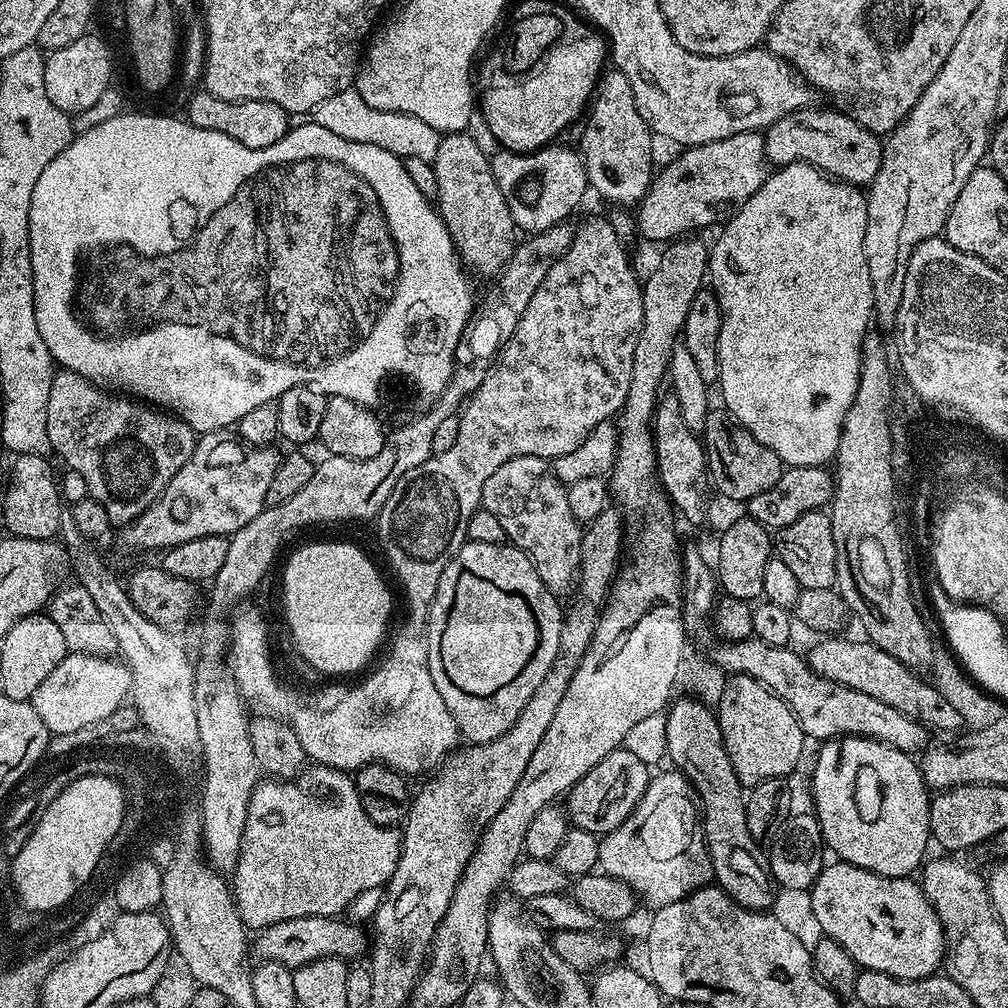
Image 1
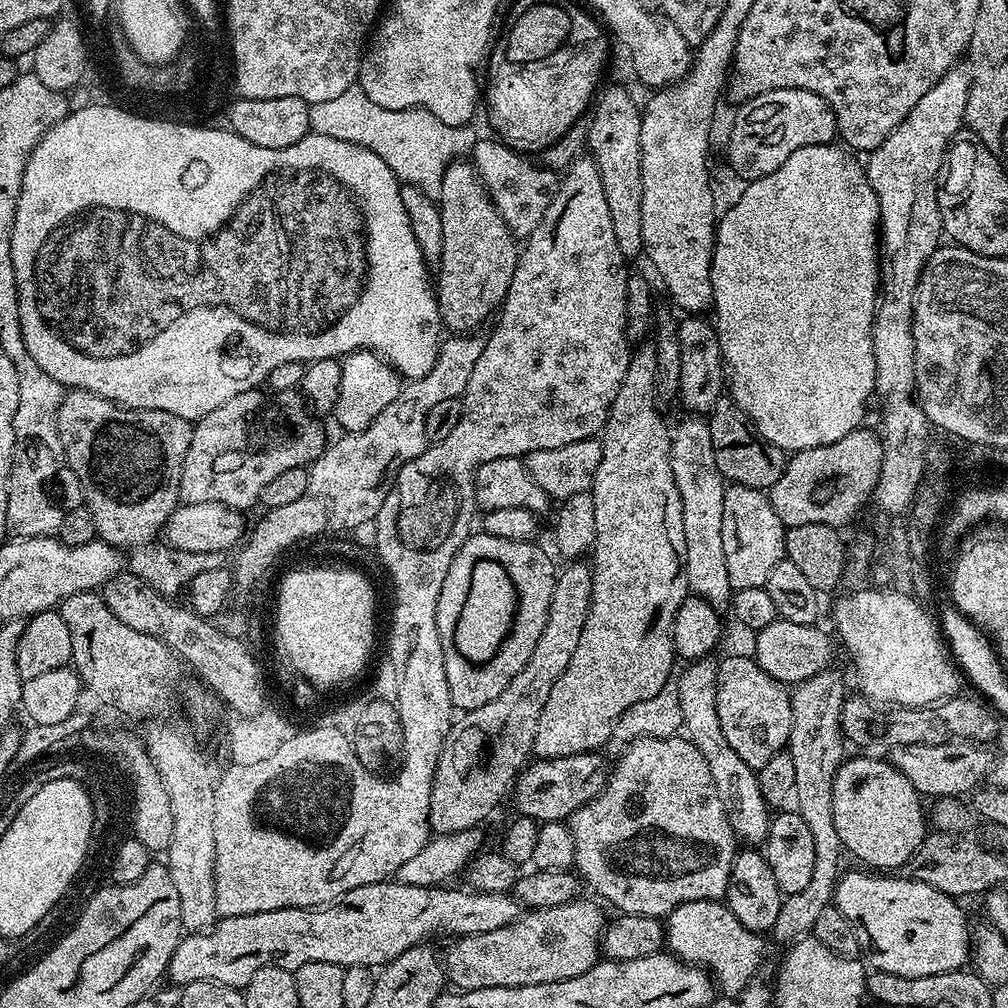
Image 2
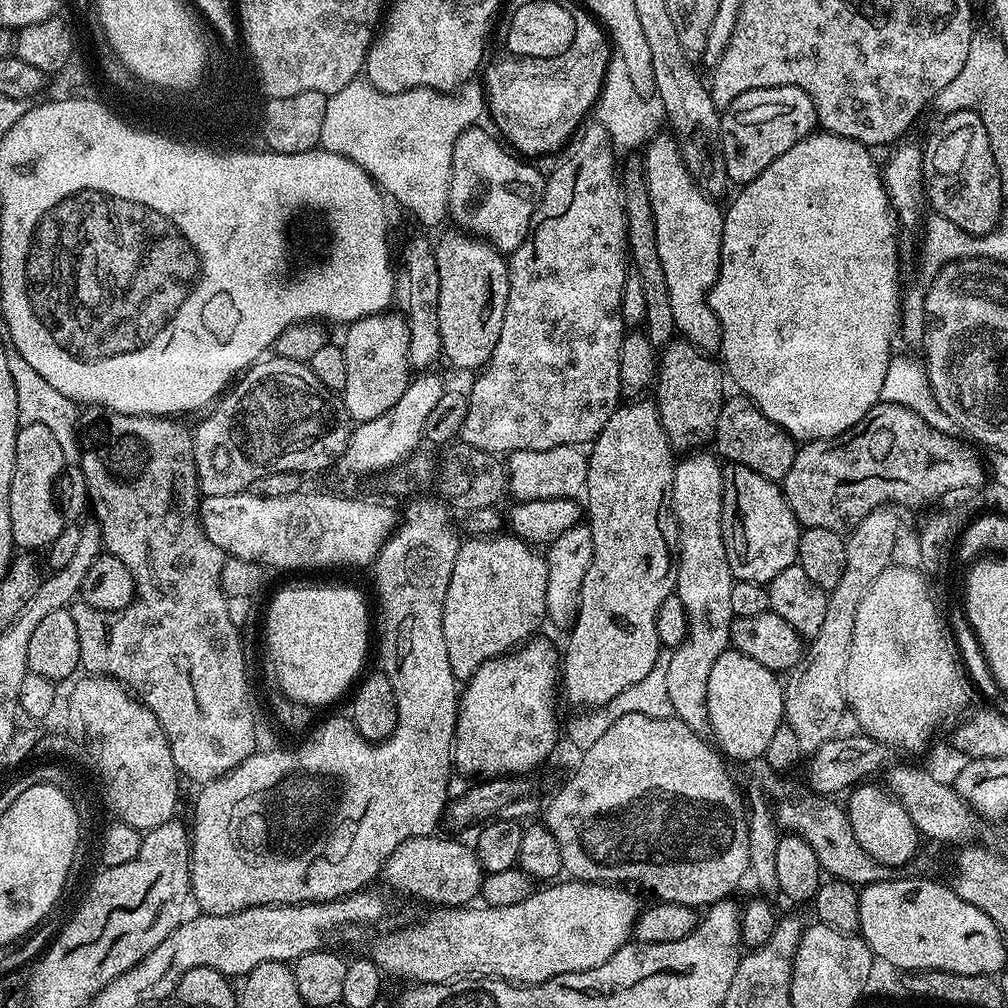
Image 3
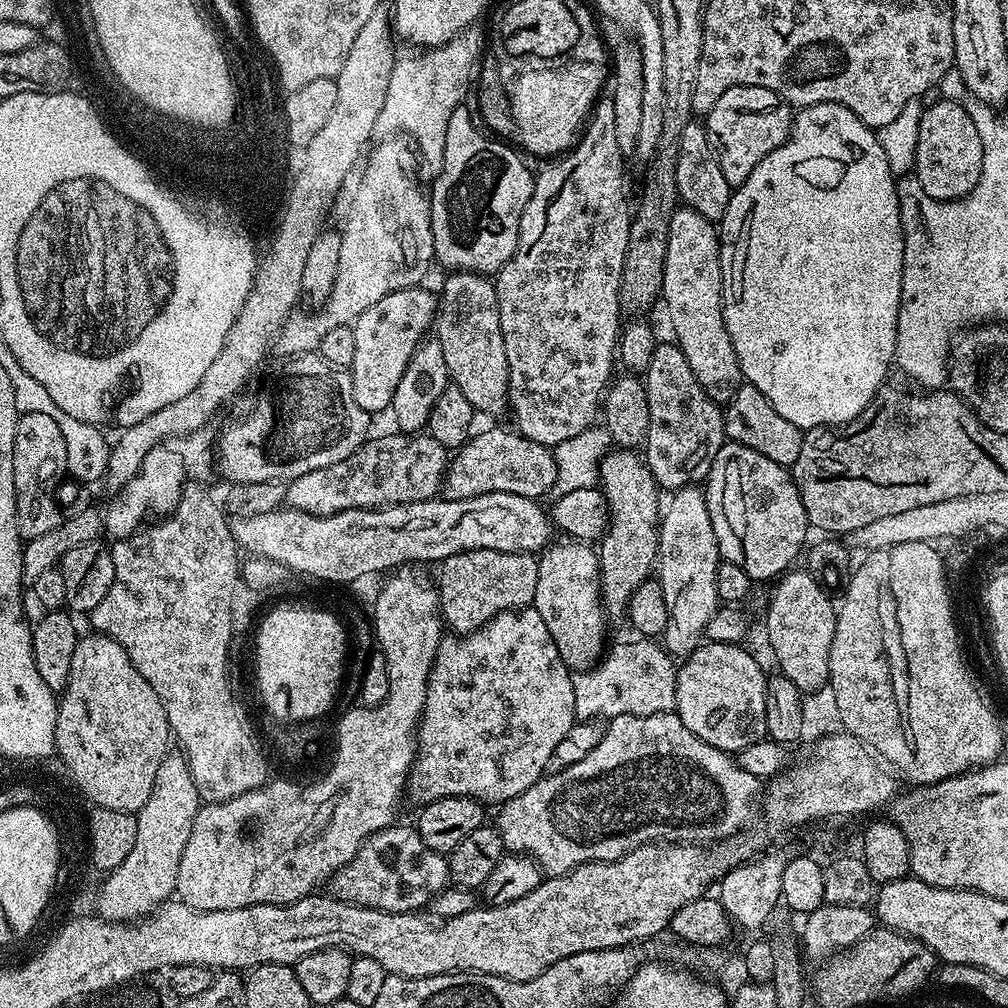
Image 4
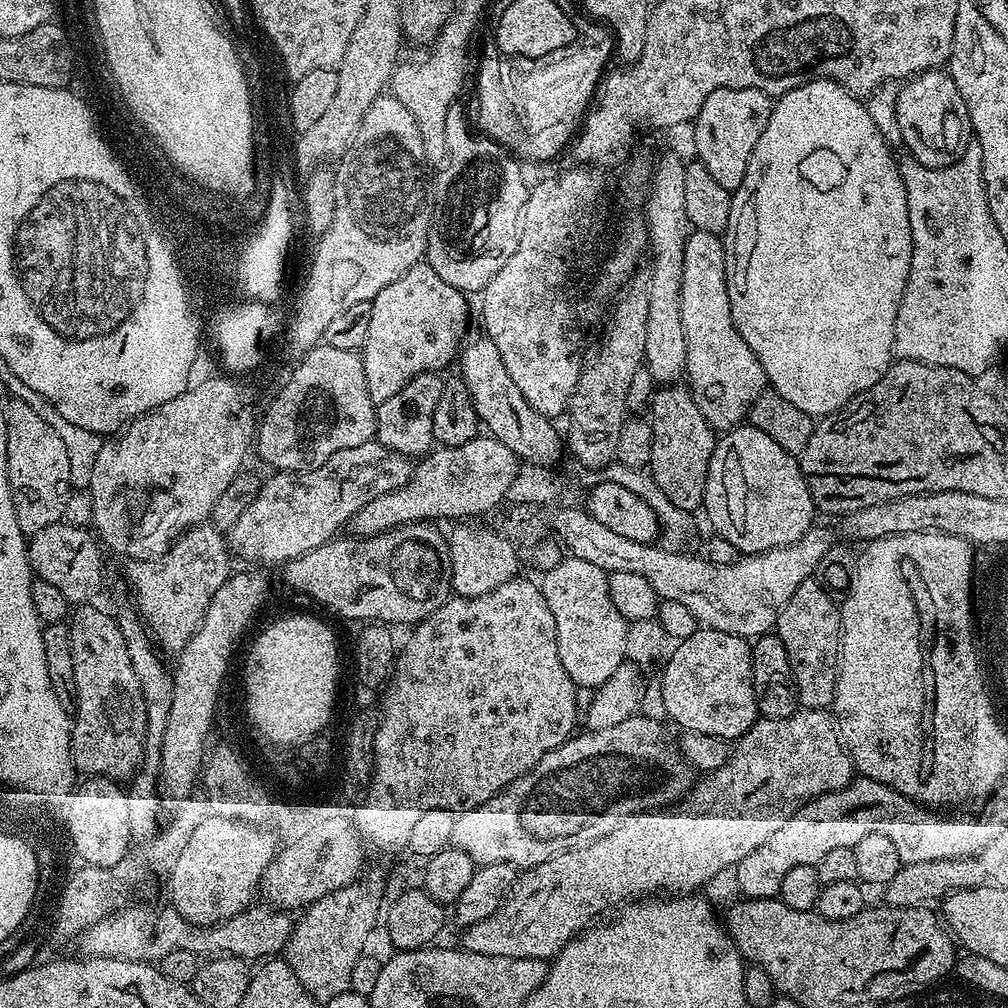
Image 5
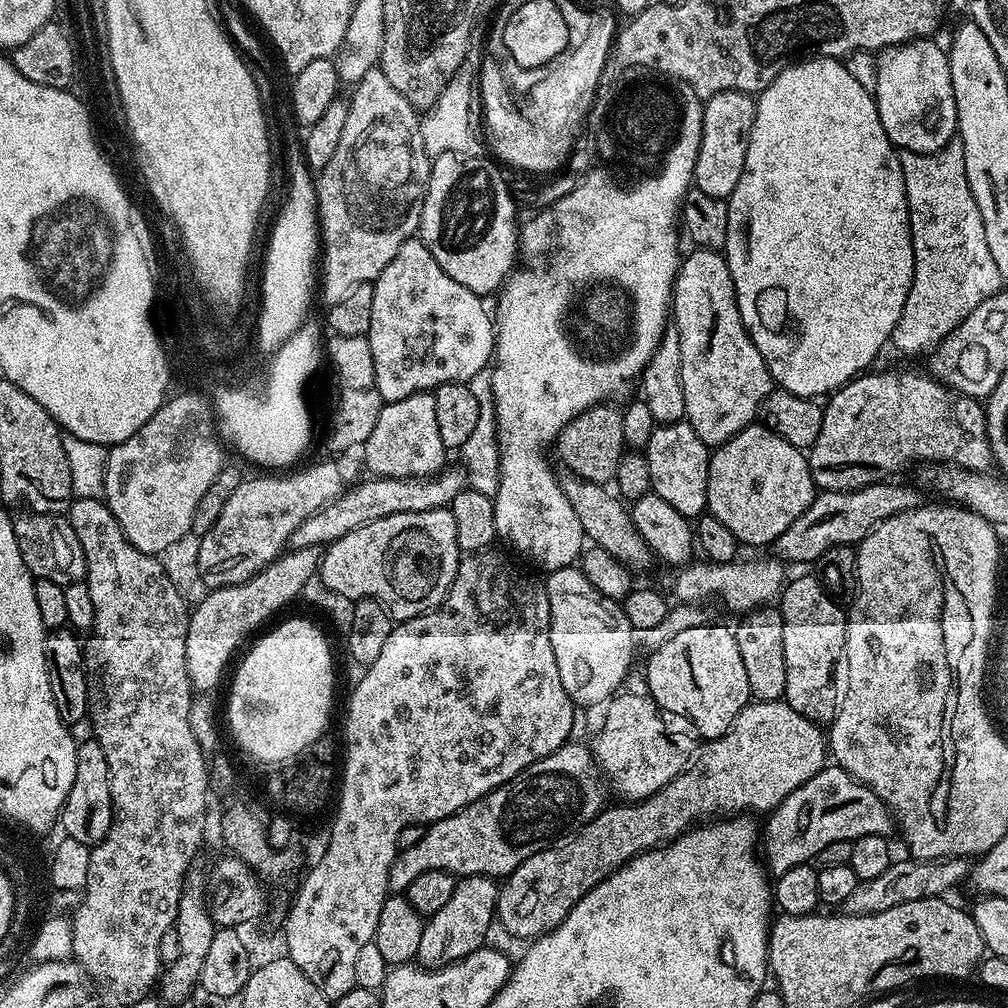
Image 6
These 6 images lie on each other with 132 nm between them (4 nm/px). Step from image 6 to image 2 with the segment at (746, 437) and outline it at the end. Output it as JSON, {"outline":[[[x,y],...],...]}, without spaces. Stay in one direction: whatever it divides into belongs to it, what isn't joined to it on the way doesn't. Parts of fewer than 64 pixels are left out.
{"outline":[[[728,484],[722,502],[722,546],[726,549],[726,571],[730,573],[730,586],[733,590],[741,588],[763,588],[770,578],[770,570],[785,559],[784,523],[778,518],[774,506],[768,501],[768,492]]]}

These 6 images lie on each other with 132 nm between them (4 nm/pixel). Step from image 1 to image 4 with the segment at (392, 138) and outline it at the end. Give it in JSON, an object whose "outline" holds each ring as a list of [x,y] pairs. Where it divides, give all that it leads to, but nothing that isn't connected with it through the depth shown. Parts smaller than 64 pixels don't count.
{"outline":[[[473,26],[459,32],[441,48],[420,50],[417,56],[397,59],[390,74],[390,86],[386,90],[380,124],[413,136],[421,154],[433,166],[444,162],[446,122],[450,122],[450,114],[454,114],[454,110],[465,103],[464,95],[471,84],[473,87],[474,73],[482,60],[485,45],[478,29]]]}

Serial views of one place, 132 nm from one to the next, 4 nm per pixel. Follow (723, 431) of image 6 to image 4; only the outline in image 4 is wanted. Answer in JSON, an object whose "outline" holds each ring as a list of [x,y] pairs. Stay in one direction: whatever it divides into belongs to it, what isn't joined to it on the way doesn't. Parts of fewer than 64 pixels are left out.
{"outline":[[[687,206],[677,207],[670,218],[662,274],[662,304],[668,307],[675,343],[679,344],[682,354],[686,354],[694,378],[698,378],[702,390],[706,390],[711,400],[721,406],[727,404],[739,390],[742,377],[722,314],[724,283],[720,269],[720,237],[713,221],[702,218],[698,210]]]}

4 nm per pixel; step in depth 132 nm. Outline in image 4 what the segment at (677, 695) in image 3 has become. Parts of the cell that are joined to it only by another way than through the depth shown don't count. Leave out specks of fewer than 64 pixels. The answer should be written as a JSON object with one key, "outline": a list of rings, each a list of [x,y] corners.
{"outline":[[[703,487],[677,488],[671,493],[672,501],[667,501],[660,517],[660,550],[658,553],[658,579],[662,594],[666,598],[666,630],[662,637],[664,651],[673,658],[688,656],[699,648],[705,639],[708,623],[721,603],[716,579],[722,559],[718,538],[714,538],[714,526],[710,522],[710,510],[704,497]]]}

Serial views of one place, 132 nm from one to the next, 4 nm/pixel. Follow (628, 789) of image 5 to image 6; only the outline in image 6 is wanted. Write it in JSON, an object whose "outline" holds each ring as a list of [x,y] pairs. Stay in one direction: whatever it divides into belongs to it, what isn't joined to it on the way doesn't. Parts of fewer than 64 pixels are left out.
{"outline":[[[580,742],[563,744],[554,754],[522,770],[509,784],[498,786],[478,802],[446,818],[433,820],[427,825],[422,838],[415,842],[414,846],[404,851],[397,851],[396,860],[390,866],[388,891],[392,894],[407,893],[410,882],[414,882],[418,874],[426,874],[426,870],[446,870],[457,878],[461,876],[507,877],[509,872],[514,872],[518,866],[522,866],[522,862],[526,862],[526,858],[530,858],[535,852],[553,847],[565,834],[583,828],[585,824],[590,824],[594,817],[599,816],[606,807],[604,788],[606,792],[606,784],[591,747]]]}

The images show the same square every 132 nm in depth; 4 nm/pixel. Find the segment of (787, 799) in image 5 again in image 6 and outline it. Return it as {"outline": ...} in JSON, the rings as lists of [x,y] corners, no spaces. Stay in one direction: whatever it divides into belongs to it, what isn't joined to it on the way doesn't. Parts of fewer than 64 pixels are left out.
{"outline":[[[783,699],[750,702],[738,714],[738,718],[734,718],[728,732],[716,740],[707,741],[699,749],[692,763],[669,784],[662,786],[662,790],[645,800],[621,803],[621,808],[605,807],[590,824],[585,824],[575,835],[568,838],[573,840],[565,839],[551,848],[535,852],[530,858],[526,858],[526,862],[522,862],[522,866],[518,866],[514,872],[509,872],[500,884],[500,897],[496,903],[499,927],[508,936],[517,936],[518,939],[524,940],[523,942],[531,942],[545,936],[564,921],[566,914],[570,914],[572,907],[587,892],[594,890],[594,886],[614,874],[627,860],[633,860],[638,854],[667,844],[669,840],[676,839],[689,828],[715,817],[717,813],[772,813],[787,796],[798,790],[798,786],[810,782],[814,774],[821,772],[829,756],[826,736],[821,725],[802,718],[802,714],[784,703]]]}

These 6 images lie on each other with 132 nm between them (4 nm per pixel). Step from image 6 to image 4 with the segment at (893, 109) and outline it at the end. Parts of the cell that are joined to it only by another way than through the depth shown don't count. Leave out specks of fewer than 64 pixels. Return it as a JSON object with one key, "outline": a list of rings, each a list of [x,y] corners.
{"outline":[[[943,98],[937,101],[925,107],[920,119],[914,175],[930,198],[958,200],[974,190],[982,174],[982,138],[978,138],[976,122],[963,103]]]}

